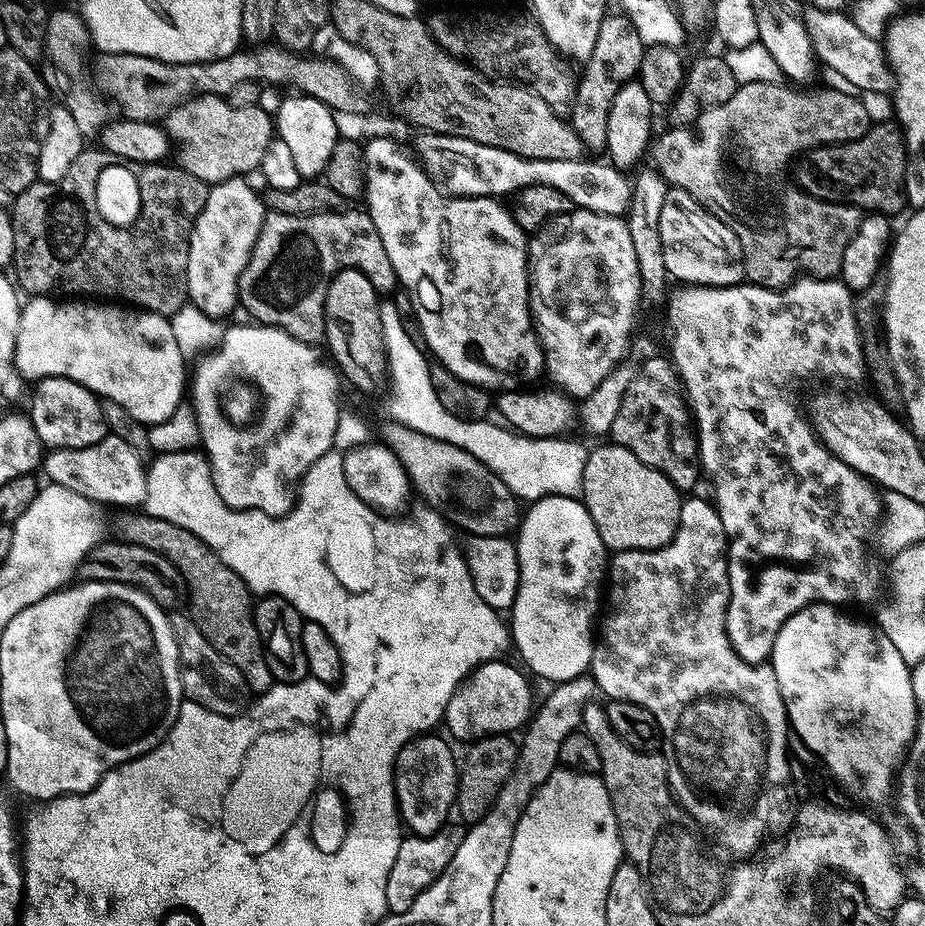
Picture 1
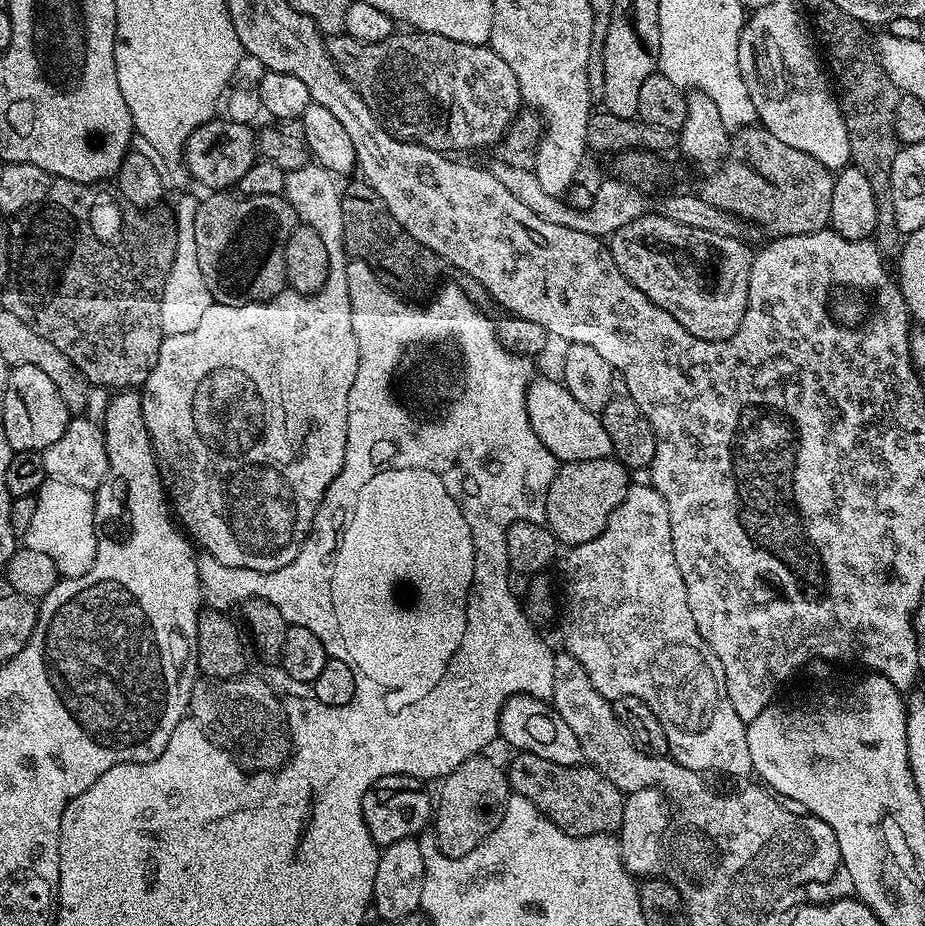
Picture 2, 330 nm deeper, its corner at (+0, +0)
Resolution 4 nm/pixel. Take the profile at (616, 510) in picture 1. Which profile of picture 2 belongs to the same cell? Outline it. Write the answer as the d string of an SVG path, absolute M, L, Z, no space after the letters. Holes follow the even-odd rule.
M602 457L596 461L570 461L561 463L554 474L554 482L550 482L550 490L546 494L546 514L544 519L548 529L555 535L561 545L571 546L590 542L590 538L598 538L616 507L626 498L630 487L629 469L615 458Z

